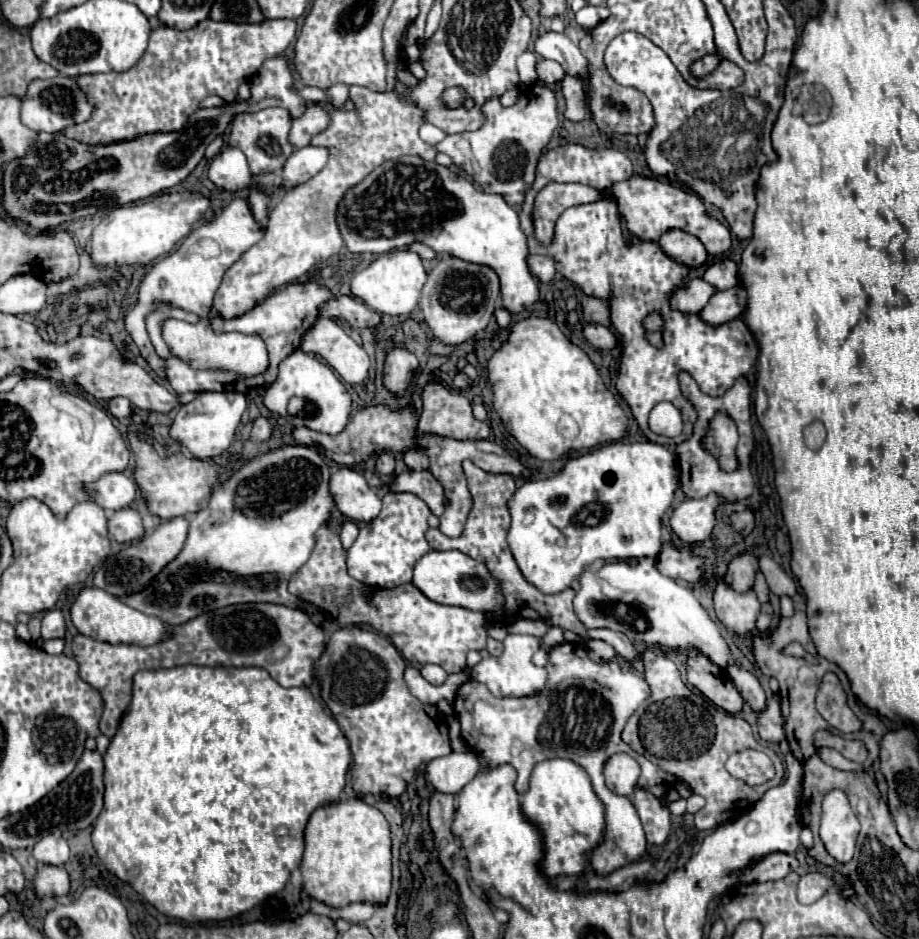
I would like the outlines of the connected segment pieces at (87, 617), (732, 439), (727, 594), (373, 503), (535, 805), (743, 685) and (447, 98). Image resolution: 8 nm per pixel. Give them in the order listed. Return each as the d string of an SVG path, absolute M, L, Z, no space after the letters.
M83 588L77 594L77 598L71 604L71 620L81 634L85 634L93 640L109 642L109 644L127 642L127 644L149 646L149 644L155 644L155 642L167 638L167 624L163 620L157 620L155 616L145 616L145 614L121 604L115 596L107 594L101 588Z
M715 414L715 418L707 424L707 432L701 440L701 446L717 458L719 468L723 468L725 472L733 472L739 468L739 460L735 456L737 428L729 414Z
M723 576L717 578L713 590L713 604L717 618L735 634L751 634L755 630L755 620L759 616L759 600L753 590L743 594L729 588Z
M339 468L331 474L329 492L337 510L355 522L367 524L381 510L381 500L371 492L365 478L351 468Z
M551 758L535 764L531 786L521 798L525 816L543 832L545 858L543 872L549 878L561 874L583 874L589 862L589 848L601 840L601 824L605 824L605 810L597 800L587 772L567 758Z
M729 664L727 674L733 680L733 684L739 690L739 694L743 696L743 700L751 706L753 712L763 712L767 708L767 704L765 704L765 690L761 688L759 680L751 672L741 668L739 664Z
M453 86L453 88L447 88L441 98L447 104L447 108L461 108L461 104L467 100L467 92L461 86Z

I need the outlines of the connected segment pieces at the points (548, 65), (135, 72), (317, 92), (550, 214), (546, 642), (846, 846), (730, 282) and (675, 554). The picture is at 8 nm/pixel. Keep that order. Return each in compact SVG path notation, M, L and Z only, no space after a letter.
M541 60L537 64L537 76L543 84L557 84L563 80L565 70L561 68L561 64L557 64L553 60Z
M205 18L195 28L183 32L169 26L159 26L151 32L149 46L143 58L133 68L125 72L85 74L73 78L87 96L87 100L93 104L93 114L83 124L73 124L69 128L63 128L61 134L89 146L99 146L99 144L107 146L115 142L127 142L145 134L177 132L185 126L189 116L199 110L203 98L217 94L227 102L233 102L237 98L239 84L249 82L265 60L281 56L293 40L295 40L295 20L263 20L257 24L235 24L235 22L215 22L211 18Z
M305 86L305 88L301 88L301 90L295 90L305 102L319 102L319 100L329 100L327 98L327 94L321 90L321 88L311 88L311 86Z
M547 184L535 200L535 234L537 240L547 244L553 238L553 224L557 216L575 204L587 204L601 198L597 190L583 184Z
M553 626L545 636L543 636L543 640L541 640L541 646L545 648L545 650L551 650L551 648L555 648L555 646L559 646L559 644L563 644L565 642L565 636L563 636L563 630L559 630L557 626Z
M833 790L823 800L821 816L821 840L827 852L839 860L851 860L855 850L855 840L859 832L859 820L849 808L849 800L841 790Z
M723 260L723 262L711 264L705 270L703 280L709 282L715 290L729 290L729 288L739 284L739 280L737 280L737 264L733 260Z
M663 542L657 560L659 560L659 570L669 578L675 578L675 580L679 578L689 584L701 582L705 578L703 558L691 550L675 548L673 542Z

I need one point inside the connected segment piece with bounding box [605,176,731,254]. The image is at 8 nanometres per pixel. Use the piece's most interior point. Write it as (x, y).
(651, 207)

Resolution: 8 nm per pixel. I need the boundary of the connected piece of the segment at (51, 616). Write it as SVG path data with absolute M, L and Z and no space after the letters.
M49 610L43 614L41 620L41 638L49 640L49 638L63 638L65 636L65 618L61 610Z

